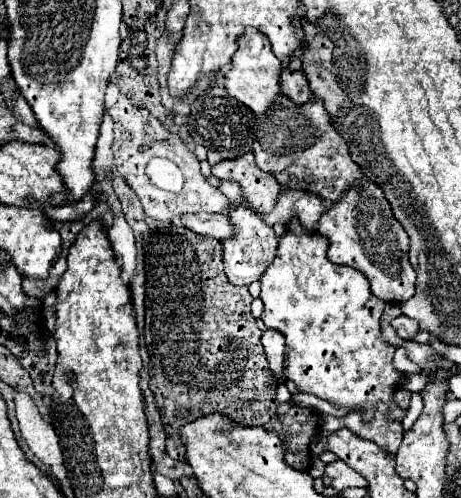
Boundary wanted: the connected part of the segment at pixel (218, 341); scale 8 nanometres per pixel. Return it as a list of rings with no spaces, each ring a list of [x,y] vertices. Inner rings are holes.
[[[169,226],[169,228],[163,228],[163,230],[151,230],[143,236],[143,248],[145,248],[145,272],[147,272],[147,294],[145,294],[145,340],[147,340],[147,350],[149,350],[149,368],[151,368],[151,382],[149,382],[149,388],[155,396],[155,402],[157,402],[157,408],[161,412],[161,422],[163,422],[163,428],[167,432],[167,454],[171,458],[179,458],[179,460],[187,460],[185,456],[185,446],[179,438],[179,430],[183,424],[199,418],[199,416],[207,416],[207,414],[223,414],[227,416],[229,420],[233,420],[235,424],[239,426],[261,426],[265,430],[271,430],[271,432],[277,432],[279,438],[285,442],[287,446],[287,452],[293,452],[293,456],[287,456],[287,464],[293,466],[295,470],[307,470],[311,466],[311,454],[309,454],[309,440],[313,434],[317,434],[319,430],[319,412],[315,410],[309,410],[307,408],[307,414],[305,412],[299,412],[299,414],[277,414],[277,402],[275,402],[275,390],[277,390],[277,378],[273,376],[273,372],[269,370],[269,362],[267,362],[267,356],[265,356],[265,350],[261,346],[261,330],[257,328],[255,324],[255,318],[251,316],[251,294],[247,290],[247,286],[235,286],[235,284],[229,284],[227,282],[227,276],[223,272],[223,246],[221,242],[217,242],[215,238],[205,238],[201,234],[195,234],[187,228],[181,228],[181,226]]]

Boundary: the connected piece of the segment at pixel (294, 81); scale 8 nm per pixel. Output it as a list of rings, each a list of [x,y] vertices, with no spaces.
[[[283,68],[281,72],[281,92],[293,100],[297,106],[311,100],[311,90],[303,72],[295,72],[291,68]]]

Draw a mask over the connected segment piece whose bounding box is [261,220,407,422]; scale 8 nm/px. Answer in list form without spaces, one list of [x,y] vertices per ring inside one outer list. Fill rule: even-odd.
[[[291,220],[285,236],[281,236],[279,240],[275,260],[261,276],[261,300],[265,304],[261,320],[265,322],[267,328],[279,330],[287,340],[283,368],[285,378],[295,382],[299,392],[327,400],[335,408],[347,408],[349,412],[361,414],[363,422],[373,420],[379,402],[389,406],[391,420],[403,420],[407,410],[399,408],[393,400],[397,382],[403,374],[395,370],[393,366],[395,348],[383,340],[379,328],[379,318],[383,314],[385,302],[373,296],[369,280],[363,272],[351,266],[333,264],[327,258],[327,250],[329,240],[325,236],[307,232],[297,220]]]

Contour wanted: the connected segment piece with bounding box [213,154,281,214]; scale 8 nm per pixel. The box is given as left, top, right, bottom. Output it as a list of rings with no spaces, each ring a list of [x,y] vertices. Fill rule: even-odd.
[[[245,154],[243,158],[223,160],[213,166],[213,176],[221,180],[235,180],[241,184],[245,198],[251,202],[257,214],[269,214],[281,194],[281,186],[273,174],[263,172],[253,154]]]

